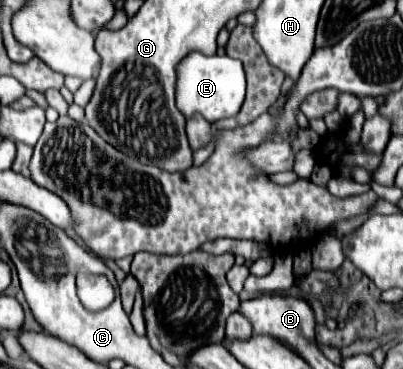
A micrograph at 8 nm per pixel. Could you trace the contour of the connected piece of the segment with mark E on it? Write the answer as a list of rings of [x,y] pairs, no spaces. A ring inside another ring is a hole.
[[[191,51],[179,63],[177,81],[177,107],[185,117],[201,113],[209,123],[233,117],[239,113],[245,99],[245,71],[239,59],[229,55],[203,55],[201,51]]]

